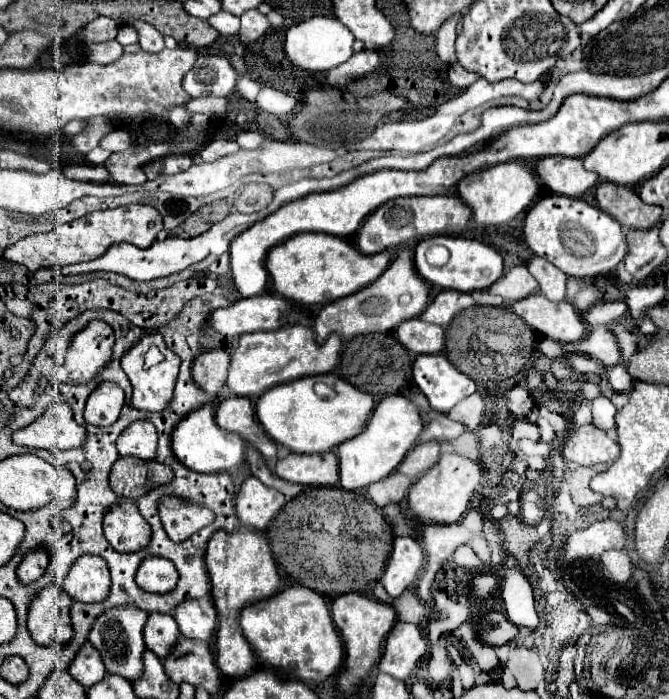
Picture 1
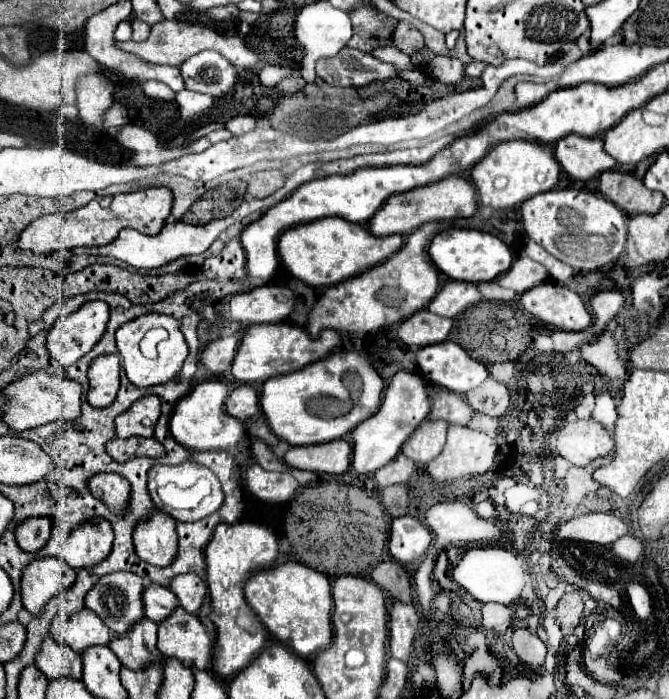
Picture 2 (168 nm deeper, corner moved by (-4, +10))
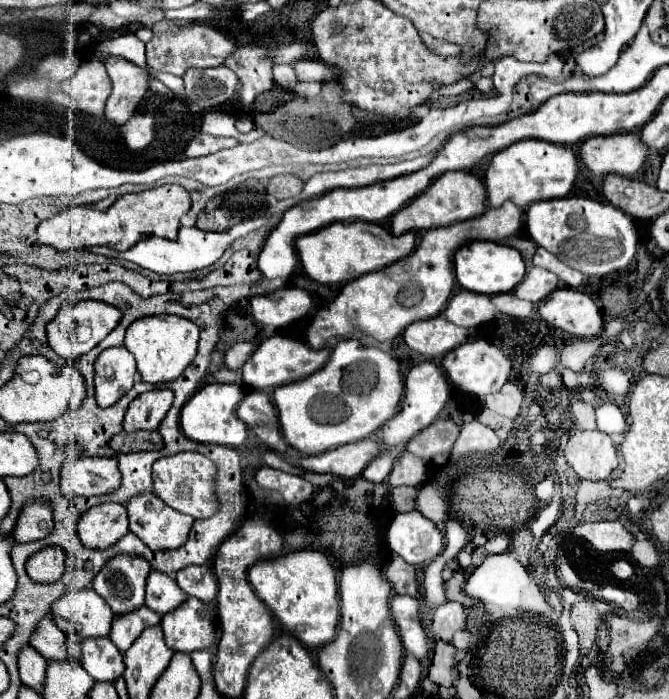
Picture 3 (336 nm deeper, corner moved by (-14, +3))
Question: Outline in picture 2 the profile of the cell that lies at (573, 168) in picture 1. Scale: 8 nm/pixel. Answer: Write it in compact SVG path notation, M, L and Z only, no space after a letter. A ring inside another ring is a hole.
M564 137L556 143L556 161L560 167L574 179L588 181L594 175L608 171L616 165L616 161L604 153L602 139L586 139L586 137Z

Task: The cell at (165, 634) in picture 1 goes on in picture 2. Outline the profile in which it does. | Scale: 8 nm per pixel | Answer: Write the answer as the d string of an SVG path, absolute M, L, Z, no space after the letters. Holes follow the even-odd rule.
M148 585L144 589L144 613L146 619L154 623L162 623L166 615L172 615L172 611L178 607L178 599L168 587L160 585Z

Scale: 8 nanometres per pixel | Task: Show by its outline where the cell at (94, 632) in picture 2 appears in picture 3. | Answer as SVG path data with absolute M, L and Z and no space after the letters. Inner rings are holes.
M68 588L68 592L52 604L52 616L64 634L78 632L82 638L88 638L108 636L114 612L92 588L82 588L80 592Z

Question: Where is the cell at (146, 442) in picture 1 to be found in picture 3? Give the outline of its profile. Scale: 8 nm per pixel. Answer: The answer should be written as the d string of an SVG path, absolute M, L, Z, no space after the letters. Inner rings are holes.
M158 388L136 396L126 410L124 416L124 430L158 430L160 422L164 420L170 404L174 400L174 392L168 388Z

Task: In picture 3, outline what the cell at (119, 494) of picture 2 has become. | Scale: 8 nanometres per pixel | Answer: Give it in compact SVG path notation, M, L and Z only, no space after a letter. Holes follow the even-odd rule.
M82 456L80 460L64 460L62 464L62 492L64 496L100 496L120 486L120 472L116 458L110 456Z

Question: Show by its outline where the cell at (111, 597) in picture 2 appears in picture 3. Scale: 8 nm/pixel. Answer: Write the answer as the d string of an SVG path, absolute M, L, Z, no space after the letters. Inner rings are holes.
M116 556L100 568L92 588L110 604L114 614L136 610L144 604L150 564L142 556Z

